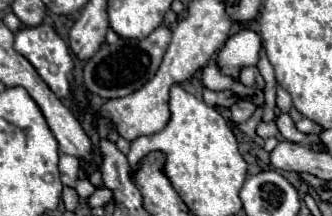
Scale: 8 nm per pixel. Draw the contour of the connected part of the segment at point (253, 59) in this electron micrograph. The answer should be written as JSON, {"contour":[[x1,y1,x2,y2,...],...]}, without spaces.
{"contour":[[241,28,233,36,229,36,225,40,225,44,219,48,219,52,217,52,217,68,219,68,221,74,239,80,239,74,241,74,243,68,257,66,259,50,261,50,261,36,255,30,251,30,251,28]]}

